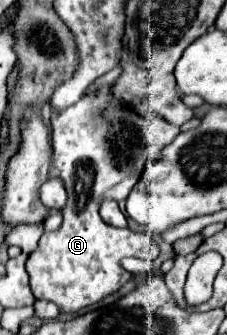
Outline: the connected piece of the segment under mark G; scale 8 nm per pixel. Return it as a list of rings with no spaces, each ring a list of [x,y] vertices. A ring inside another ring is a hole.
[[[103,86],[95,96],[85,96],[71,108],[63,110],[61,114],[51,116],[51,128],[53,128],[53,166],[59,172],[59,178],[65,184],[67,190],[67,204],[61,210],[63,222],[55,232],[45,232],[39,240],[37,250],[27,260],[27,272],[31,276],[31,288],[35,298],[49,300],[59,306],[61,312],[73,314],[85,306],[91,306],[95,302],[101,302],[109,294],[115,294],[123,284],[127,284],[133,274],[127,272],[121,266],[121,260],[127,256],[141,258],[145,262],[155,262],[159,256],[159,246],[147,232],[133,232],[129,228],[115,228],[101,220],[99,206],[105,198],[113,196],[125,196],[131,192],[131,188],[137,184],[137,180],[143,174],[143,168],[151,164],[155,158],[159,158],[159,152],[175,140],[179,134],[177,126],[167,124],[161,118],[155,118],[147,122],[137,112],[131,112],[129,108],[121,108],[119,104],[113,104],[111,86]]]

